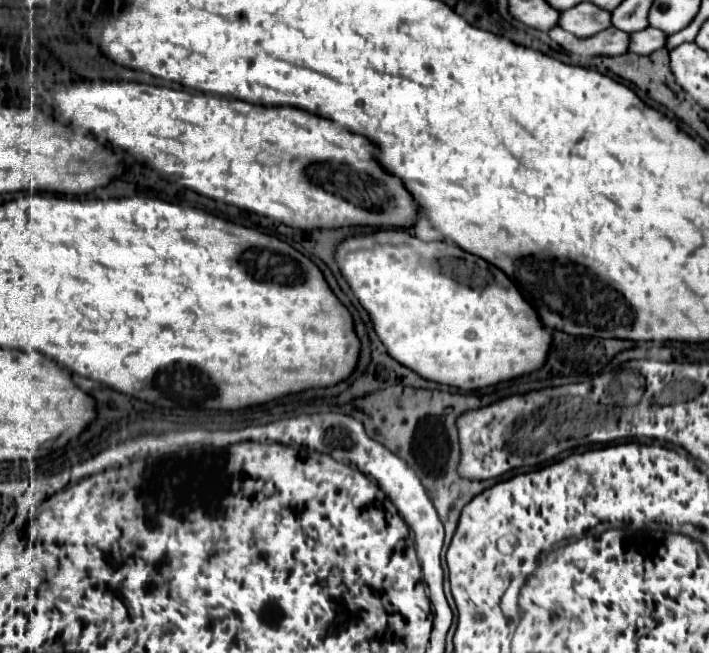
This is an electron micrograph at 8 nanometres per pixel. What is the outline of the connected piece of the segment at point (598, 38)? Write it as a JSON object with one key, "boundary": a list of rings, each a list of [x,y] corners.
{"boundary":[[[554,27],[550,31],[550,37],[566,51],[582,57],[598,57],[598,55],[616,57],[616,55],[628,53],[628,45],[630,45],[630,33],[624,33],[616,27],[604,29],[588,39],[578,39],[572,33],[564,31],[562,27]]]}

